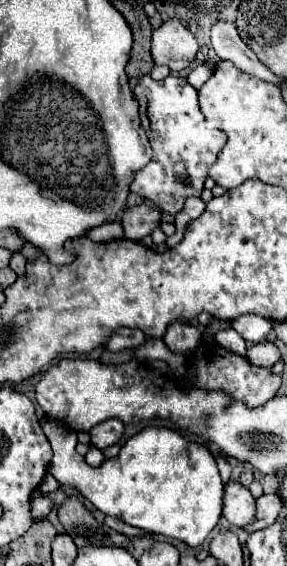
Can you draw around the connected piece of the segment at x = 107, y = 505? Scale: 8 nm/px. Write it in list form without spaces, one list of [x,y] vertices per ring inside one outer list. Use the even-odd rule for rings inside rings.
[[[42,418],[40,426],[52,446],[52,462],[50,462],[50,474],[58,480],[62,488],[72,488],[78,494],[82,494],[86,500],[90,500],[102,514],[120,518],[122,522],[142,528],[146,532],[164,534],[170,538],[178,538],[186,542],[188,546],[200,546],[210,530],[218,524],[222,514],[222,492],[224,484],[220,480],[216,460],[210,454],[210,450],[204,444],[192,442],[184,438],[180,432],[164,426],[148,426],[126,440],[120,454],[104,460],[100,466],[90,466],[84,462],[84,458],[76,451],[78,443],[77,433],[62,426],[62,422],[54,418]]]

